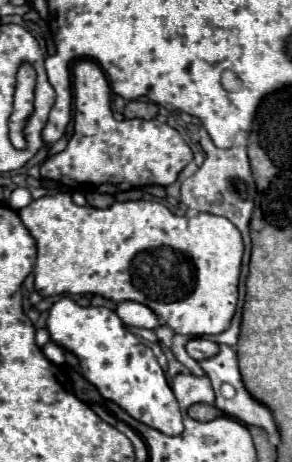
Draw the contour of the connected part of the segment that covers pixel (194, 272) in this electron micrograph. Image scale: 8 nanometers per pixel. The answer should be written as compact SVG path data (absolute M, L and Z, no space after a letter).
M58 192L54 196L42 196L38 200L32 200L26 208L22 208L20 218L32 238L36 240L38 246L38 262L34 266L34 286L40 296L58 296L58 294L100 294L112 302L124 302L124 300L134 300L150 306L176 334L184 336L208 336L208 334L220 334L230 328L230 320L236 312L236 302L238 302L238 282L240 282L240 268L242 268L242 254L244 254L244 242L240 230L224 216L208 214L208 212L198 212L192 216L176 216L172 214L164 204L160 202L116 202L110 208L92 208L92 206L78 206L72 202L70 192Z

